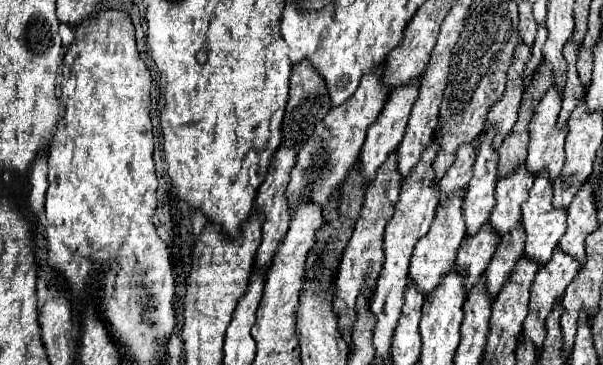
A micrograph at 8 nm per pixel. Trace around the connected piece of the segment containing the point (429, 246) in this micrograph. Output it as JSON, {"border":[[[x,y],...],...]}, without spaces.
{"border":[[[461,192],[461,196],[449,196],[449,200],[445,200],[445,204],[439,202],[437,212],[435,212],[435,220],[433,220],[429,232],[415,244],[415,250],[411,256],[409,278],[417,284],[417,288],[425,296],[429,296],[437,288],[443,274],[449,272],[455,264],[457,248],[459,248],[461,240],[465,238],[465,222],[461,216],[461,204],[463,204],[463,192]]]}

